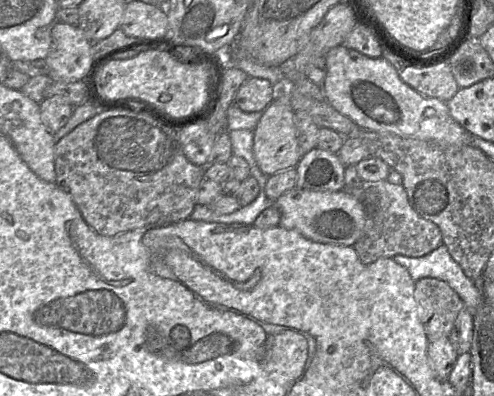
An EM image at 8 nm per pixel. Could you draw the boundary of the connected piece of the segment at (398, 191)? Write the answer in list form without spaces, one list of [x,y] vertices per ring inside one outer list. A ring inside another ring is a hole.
[[[387,181],[367,184],[362,200],[366,222],[363,234],[352,246],[362,263],[371,264],[379,258],[392,258],[396,255],[421,257],[443,243],[440,229],[434,223],[418,216],[411,208],[407,192],[402,185]]]

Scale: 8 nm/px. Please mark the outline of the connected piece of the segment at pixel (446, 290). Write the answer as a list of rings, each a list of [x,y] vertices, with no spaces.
[[[422,278],[415,283],[414,297],[429,343],[449,337],[459,312],[465,307],[460,296],[442,280]]]

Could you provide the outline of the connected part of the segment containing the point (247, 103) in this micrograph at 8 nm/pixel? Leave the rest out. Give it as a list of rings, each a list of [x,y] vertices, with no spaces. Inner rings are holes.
[[[248,77],[234,97],[234,104],[243,112],[264,111],[276,98],[276,87],[262,78]]]

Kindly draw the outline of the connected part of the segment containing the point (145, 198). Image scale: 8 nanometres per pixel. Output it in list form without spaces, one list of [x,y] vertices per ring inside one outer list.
[[[103,110],[75,127],[55,144],[54,165],[55,183],[71,196],[91,229],[107,237],[188,219],[197,205],[205,170],[205,167],[197,166],[185,157],[176,131],[147,114],[128,110]]]

